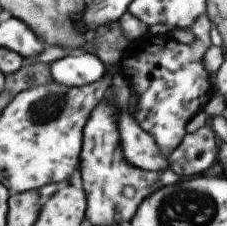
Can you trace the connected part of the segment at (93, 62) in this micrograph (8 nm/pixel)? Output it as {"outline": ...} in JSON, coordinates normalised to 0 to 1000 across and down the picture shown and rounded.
{"outline":[[[322,230],[225,283],[233,345],[295,385],[357,385],[436,358],[471,296],[414,239]]]}

